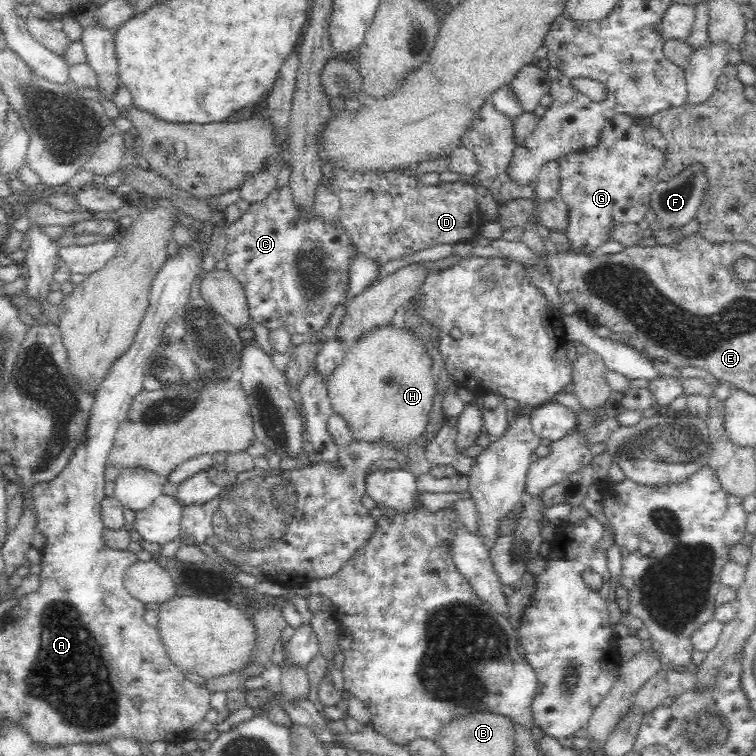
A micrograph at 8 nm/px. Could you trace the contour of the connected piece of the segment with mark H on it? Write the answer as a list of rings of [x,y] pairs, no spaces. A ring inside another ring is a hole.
[[[381,325],[381,327],[374,329],[374,332],[363,336],[345,350],[343,361],[327,380],[326,392],[328,393],[328,397],[330,397],[330,410],[332,413],[340,415],[340,417],[348,423],[352,441],[366,445],[374,445],[376,449],[386,447],[386,449],[390,449],[390,451],[396,452],[398,450],[398,452],[403,452],[409,456],[410,447],[420,440],[420,437],[426,432],[426,427],[430,422],[430,413],[433,409],[434,395],[436,394],[436,381],[432,378],[432,373],[430,372],[431,364],[432,359],[430,359],[430,355],[424,351],[422,342],[418,341],[418,339],[414,339],[414,336],[410,335],[410,333],[406,333],[404,329],[396,329],[393,325]]]

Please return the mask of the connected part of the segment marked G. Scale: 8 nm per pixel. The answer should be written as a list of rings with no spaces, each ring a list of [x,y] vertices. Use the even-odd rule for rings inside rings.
[[[616,114],[607,119],[604,128],[598,134],[595,146],[582,149],[557,162],[559,176],[559,195],[569,208],[569,227],[565,232],[573,250],[578,254],[597,254],[599,247],[606,242],[608,230],[612,224],[622,222],[638,223],[650,210],[650,194],[658,184],[658,172],[664,167],[665,155],[646,142],[639,118],[630,114]]]

